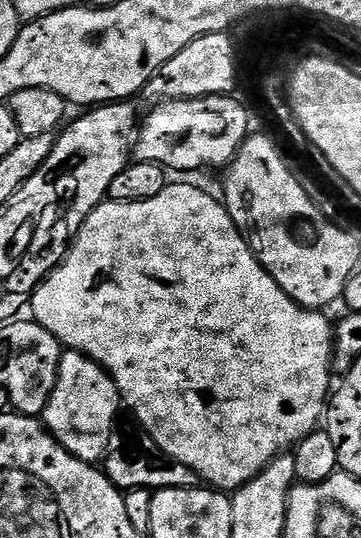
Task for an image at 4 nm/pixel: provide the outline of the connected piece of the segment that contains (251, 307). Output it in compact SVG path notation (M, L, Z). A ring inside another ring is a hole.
M177 182L166 185L163 192L159 192L159 196L151 196L151 200L143 200L142 202L111 202L104 201L101 205L96 206L94 210L87 216L87 220L81 225L81 230L73 240L72 246L69 247L69 252L61 261L61 265L57 269L49 273L49 277L33 291L31 299L31 314L32 321L38 322L41 327L47 332L51 332L51 336L55 336L57 341L61 343L62 347L77 350L81 354L86 354L91 360L98 362L105 371L107 371L113 378L113 383L117 385L121 396L121 401L129 410L138 418L140 429L144 433L149 434L154 440L155 444L159 444L159 448L163 448L163 452L167 452L167 456L171 456L175 460L179 460L179 464L183 464L187 468L191 468L197 473L198 479L206 487L212 488L218 492L232 492L238 490L243 484L247 484L259 472L263 472L263 468L267 464L271 464L281 454L292 451L298 442L301 442L312 434L314 430L318 429L320 420L327 410L327 403L331 397L331 385L329 381L335 375L335 326L331 321L328 322L324 318L324 313L321 310L307 310L305 307L299 305L295 300L291 300L291 296L287 296L287 292L283 292L283 288L279 288L279 284L275 284L272 276L266 272L261 266L261 261L254 256L252 250L249 248L249 243L245 241L245 235L239 232L239 228L231 220L228 210L220 201L217 202L205 190L200 190L197 186L188 186L185 182Z

